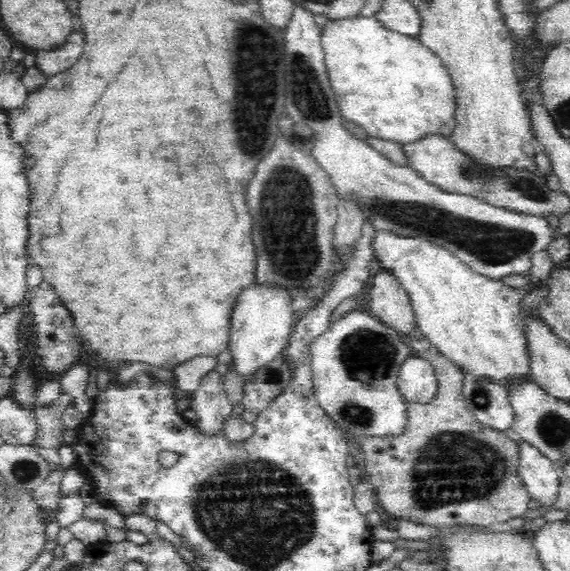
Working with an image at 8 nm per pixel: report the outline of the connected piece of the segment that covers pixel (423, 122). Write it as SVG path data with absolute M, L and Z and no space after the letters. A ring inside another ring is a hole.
M354 16L341 20L329 20L322 30L322 41L330 83L336 92L341 115L360 125L368 136L392 141L402 147L417 143L428 136L450 138L456 121L457 93L449 71L418 38L390 31L374 16Z

